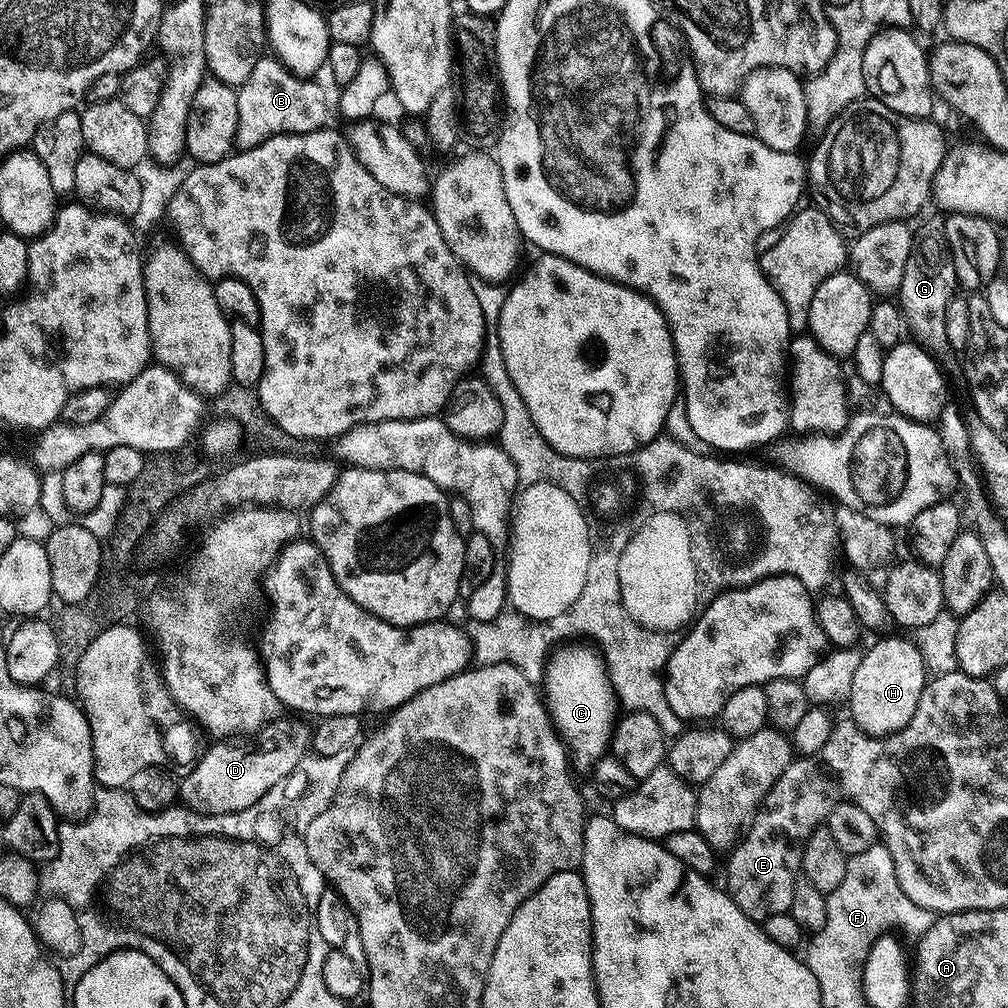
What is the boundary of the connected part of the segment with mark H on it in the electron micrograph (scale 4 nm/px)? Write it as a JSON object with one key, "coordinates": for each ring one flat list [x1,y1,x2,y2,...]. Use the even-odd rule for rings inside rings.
{"coordinates":[[885,635,869,652,865,651,858,662,858,671,854,674,854,682,850,686,850,694,846,701,850,718,866,734,871,736,889,736,914,718,914,710,918,710,918,698,922,694,926,683,926,669,922,654,918,646,911,639,903,640,900,636]]}

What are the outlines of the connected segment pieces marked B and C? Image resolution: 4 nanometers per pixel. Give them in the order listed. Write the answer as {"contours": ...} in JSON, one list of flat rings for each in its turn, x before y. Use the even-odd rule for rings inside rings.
{"contours":[[[275,55,261,56,258,66,250,70,250,78,236,88,238,98,238,130,236,148,256,148,270,138,290,134,317,132,328,121,328,96,315,79,295,76]],[[586,648,581,652,553,651,544,666,542,696,573,765,593,766,604,757,612,743,612,729,618,716,618,701,608,680,608,669,603,659,594,654]]]}

